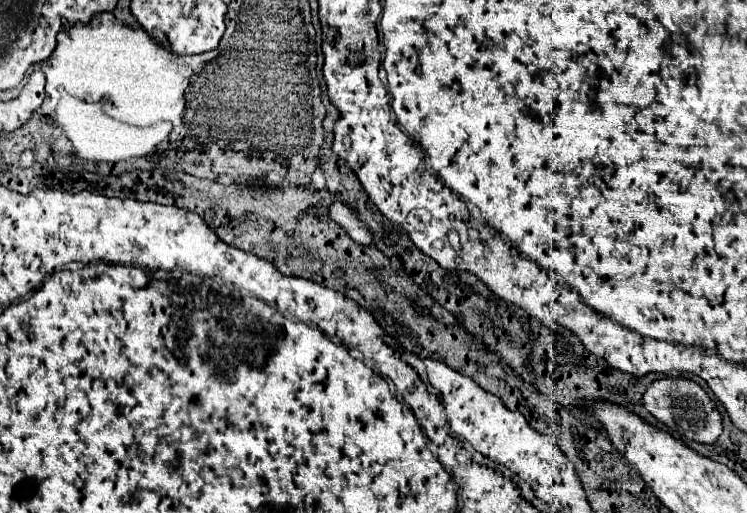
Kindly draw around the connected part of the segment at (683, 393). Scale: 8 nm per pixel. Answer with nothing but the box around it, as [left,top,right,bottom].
[644,379,722,443]

